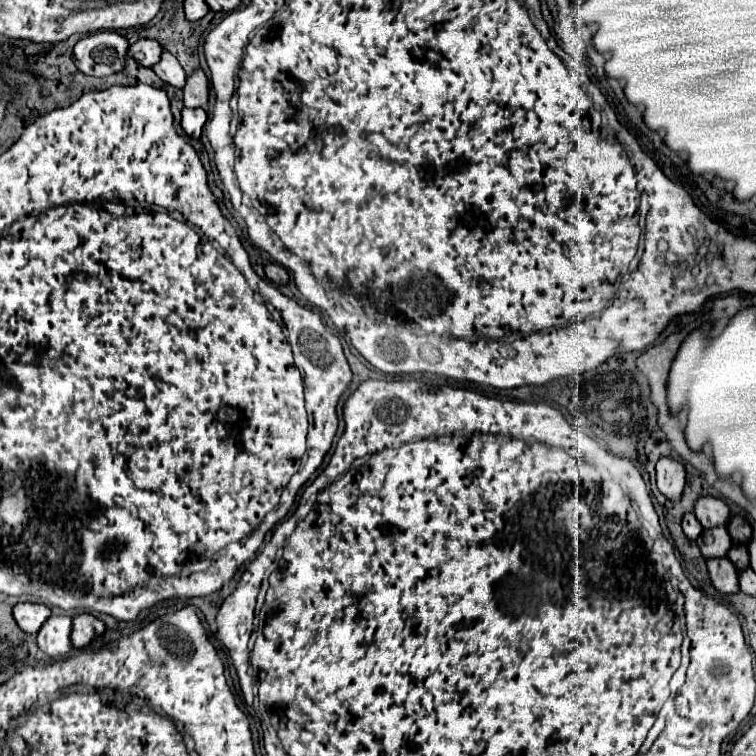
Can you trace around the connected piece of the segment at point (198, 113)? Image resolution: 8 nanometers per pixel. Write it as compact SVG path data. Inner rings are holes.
M183 108L181 110L181 128L185 130L187 136L191 136L195 140L201 136L201 128L203 128L205 120L207 120L207 114L203 108L197 108L197 110Z

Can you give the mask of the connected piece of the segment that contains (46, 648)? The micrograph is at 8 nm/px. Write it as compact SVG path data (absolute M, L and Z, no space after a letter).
M49 616L49 622L37 632L37 646L53 660L63 658L71 648L71 618L69 616Z

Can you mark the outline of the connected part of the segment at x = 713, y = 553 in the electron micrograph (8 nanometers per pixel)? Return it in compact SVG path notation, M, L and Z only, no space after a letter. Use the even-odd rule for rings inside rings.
M719 526L713 530L703 530L697 538L697 546L705 558L723 558L733 546L733 540L729 538L727 528Z

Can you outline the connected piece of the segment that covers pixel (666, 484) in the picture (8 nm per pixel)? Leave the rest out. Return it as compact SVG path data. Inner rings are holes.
M661 458L657 462L657 488L663 496L677 500L685 486L685 466L673 458Z

